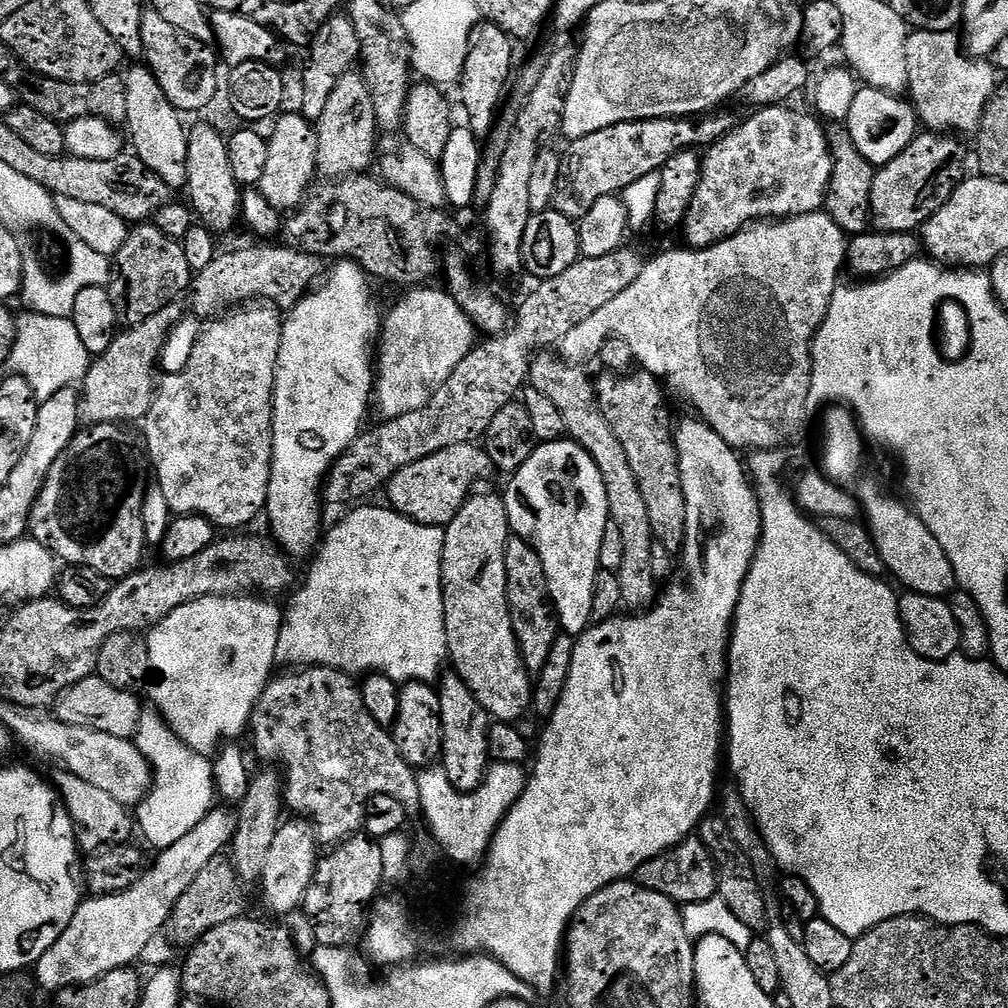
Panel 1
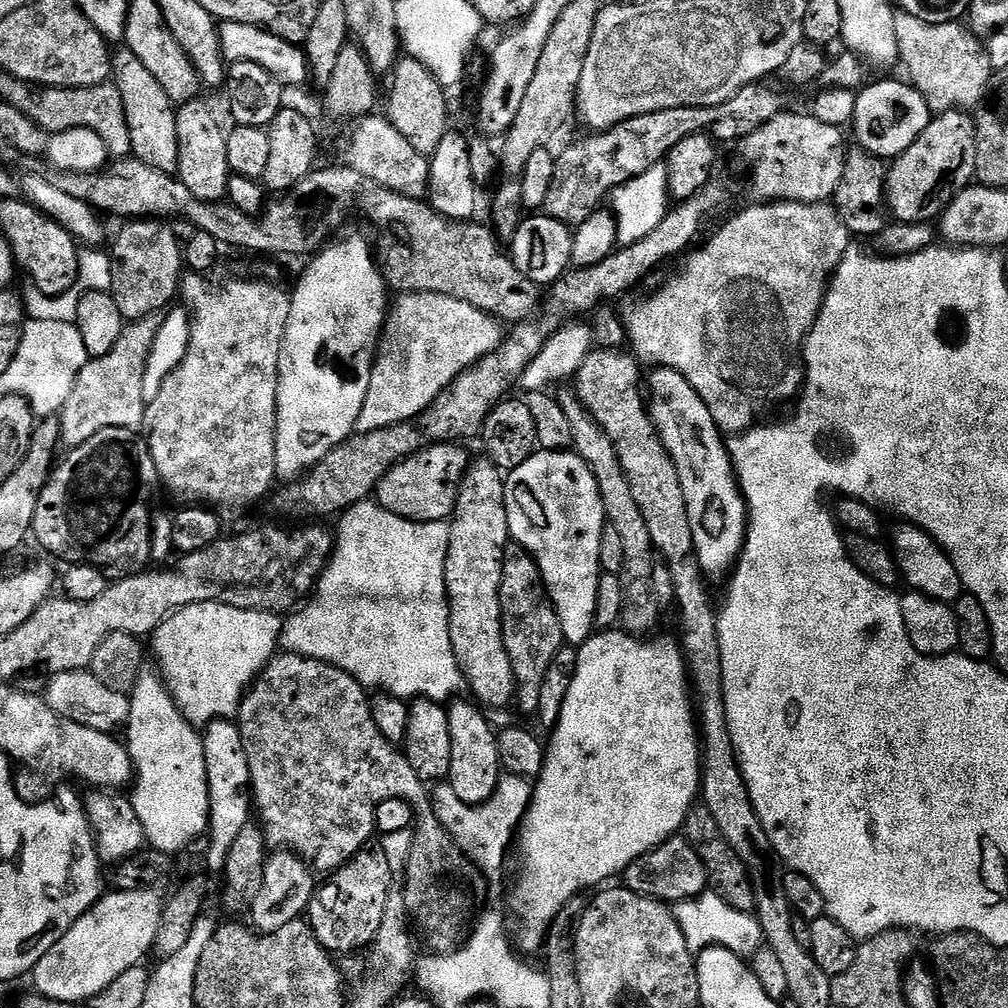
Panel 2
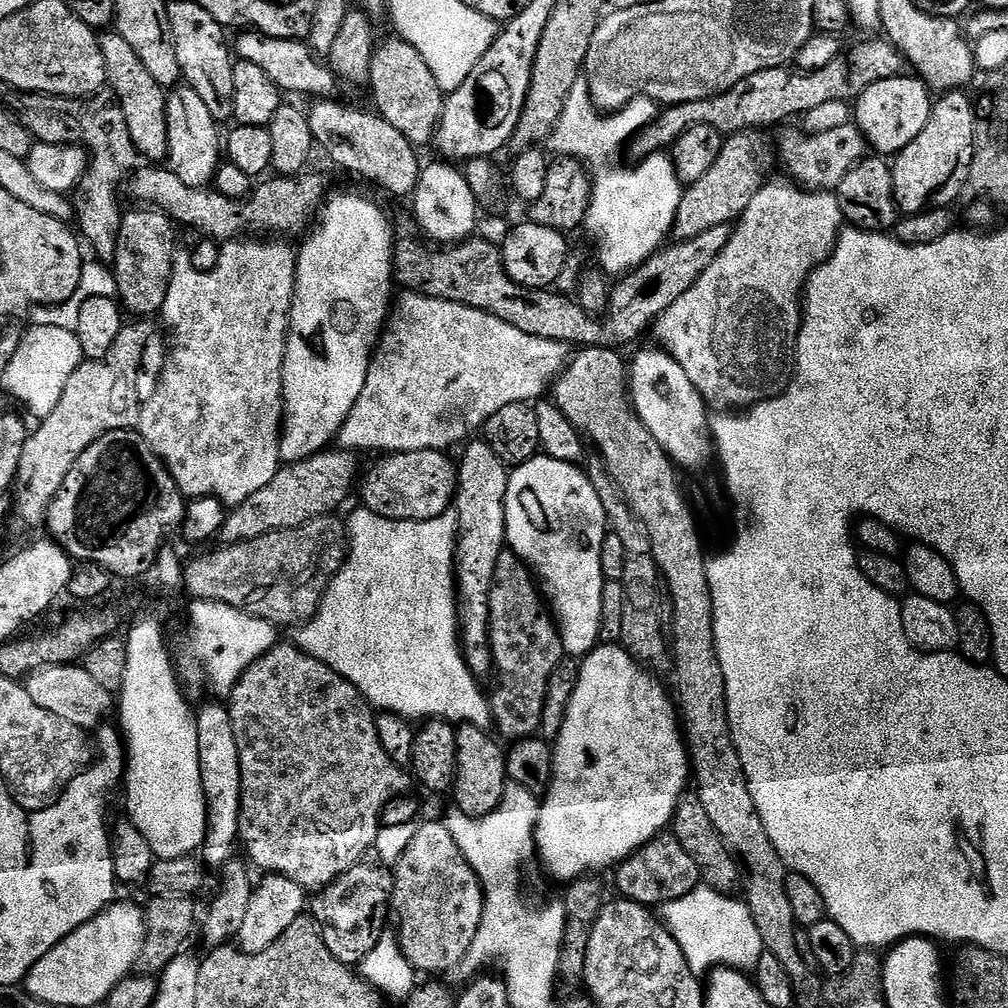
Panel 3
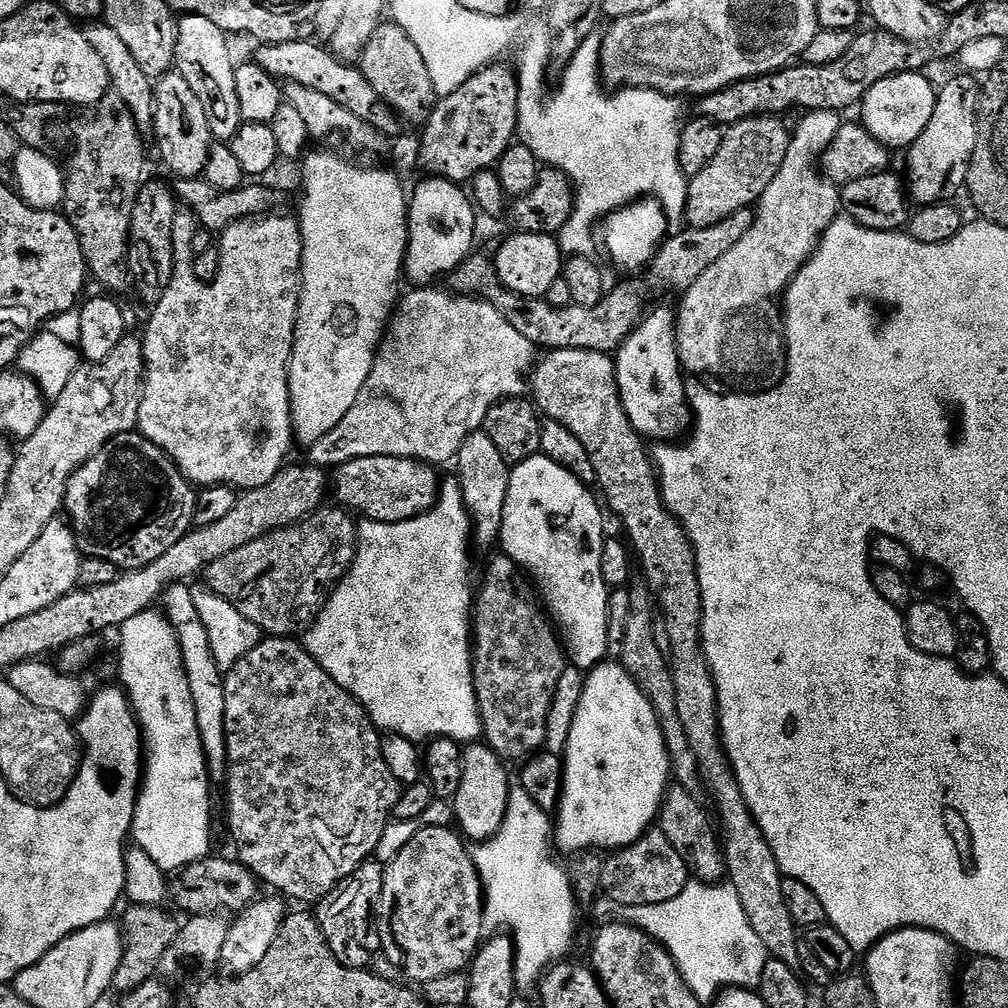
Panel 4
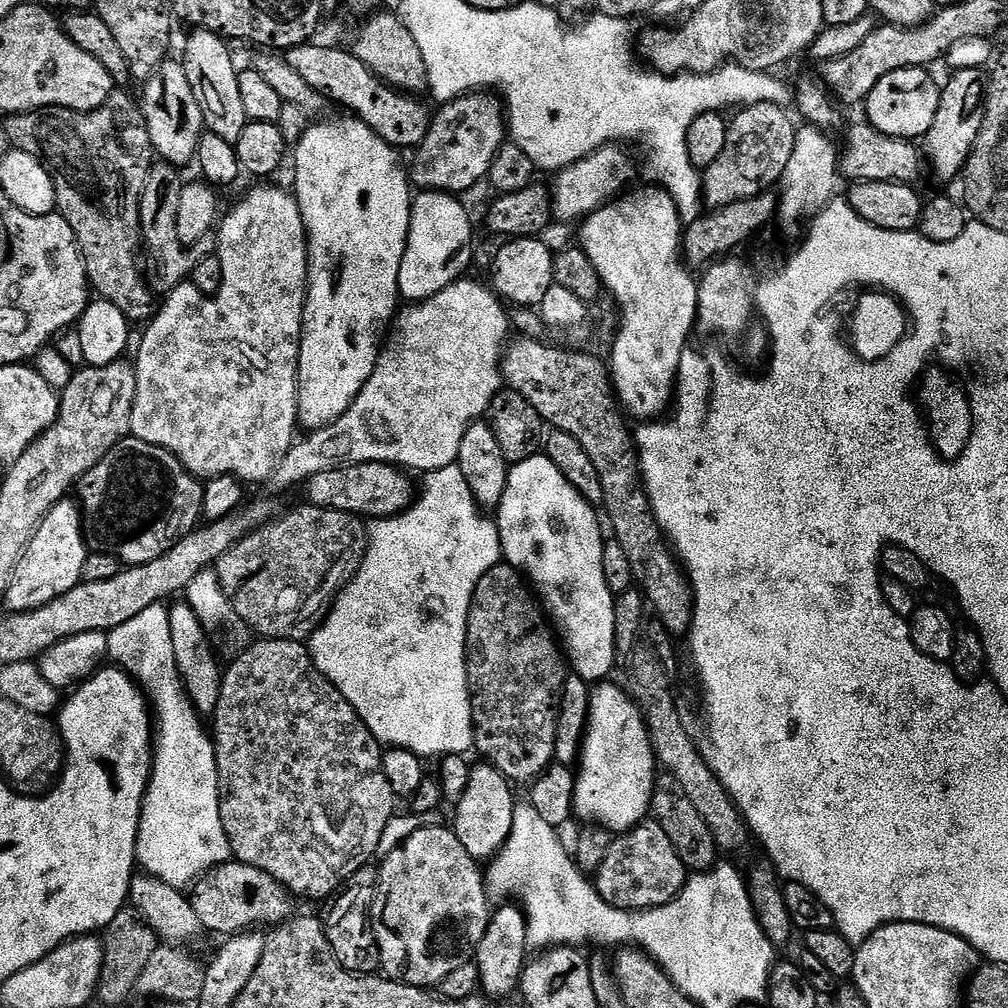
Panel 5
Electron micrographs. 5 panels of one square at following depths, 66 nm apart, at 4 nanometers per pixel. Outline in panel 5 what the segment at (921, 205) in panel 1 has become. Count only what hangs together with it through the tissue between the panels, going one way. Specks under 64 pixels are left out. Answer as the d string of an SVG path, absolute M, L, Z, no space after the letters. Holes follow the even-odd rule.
M984 68L953 71L948 81L943 81L938 102L938 114L934 114L934 126L922 137L922 152L926 164L940 180L952 180L961 175L964 163L972 152L972 144L978 138L984 121L984 93L986 72Z

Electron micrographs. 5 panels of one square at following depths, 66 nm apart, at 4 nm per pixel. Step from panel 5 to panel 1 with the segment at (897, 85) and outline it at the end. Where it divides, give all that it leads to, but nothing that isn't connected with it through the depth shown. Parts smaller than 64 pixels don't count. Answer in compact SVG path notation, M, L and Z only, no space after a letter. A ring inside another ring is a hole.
M860 86L851 103L846 127L850 138L854 138L854 146L858 146L858 154L873 166L879 166L898 158L898 154L912 144L918 134L918 117L915 108L903 95Z

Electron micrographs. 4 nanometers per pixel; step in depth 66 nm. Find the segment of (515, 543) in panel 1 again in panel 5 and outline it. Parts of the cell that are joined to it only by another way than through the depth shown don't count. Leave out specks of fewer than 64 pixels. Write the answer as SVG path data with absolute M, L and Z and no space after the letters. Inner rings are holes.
M507 562L498 563L486 570L474 590L468 611L466 655L475 751L480 751L484 755L481 757L495 766L513 785L531 785L554 760L556 719L560 713L560 695L564 689L566 657L525 577Z

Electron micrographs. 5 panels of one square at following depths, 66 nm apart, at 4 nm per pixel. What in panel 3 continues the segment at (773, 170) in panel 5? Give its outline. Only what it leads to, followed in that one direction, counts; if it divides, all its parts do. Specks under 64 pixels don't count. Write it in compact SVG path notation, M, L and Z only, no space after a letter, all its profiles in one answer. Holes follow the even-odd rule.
M749 130L733 132L725 139L721 154L705 177L683 189L681 205L670 229L676 240L698 238L698 234L704 234L711 227L733 223L745 212L751 199L764 187L766 176L776 166L775 145L764 136L767 135L763 131Z

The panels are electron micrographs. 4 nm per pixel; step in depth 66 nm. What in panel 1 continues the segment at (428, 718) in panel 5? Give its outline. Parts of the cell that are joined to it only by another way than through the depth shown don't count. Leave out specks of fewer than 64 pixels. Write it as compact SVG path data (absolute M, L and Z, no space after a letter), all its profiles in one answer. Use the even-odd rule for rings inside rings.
M368 506L345 511L348 513L329 532L327 529L304 585L302 580L291 593L292 601L288 609L283 609L280 621L277 665L319 666L337 668L349 674L379 674L395 680L400 686L412 680L435 681L441 675L440 667L448 660L440 569L444 528L419 524L393 512L388 506L364 507Z

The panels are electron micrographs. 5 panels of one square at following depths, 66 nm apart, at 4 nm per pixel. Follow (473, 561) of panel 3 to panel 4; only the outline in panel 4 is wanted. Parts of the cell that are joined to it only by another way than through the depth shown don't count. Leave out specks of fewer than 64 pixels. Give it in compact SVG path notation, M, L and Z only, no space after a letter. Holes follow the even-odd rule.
M481 430L470 434L466 442L462 442L460 453L454 461L454 467L457 472L455 475L460 481L468 519L471 520L474 529L475 543L495 545L500 538L504 503L506 494L510 490L510 478L512 477L510 465L506 462L506 458L502 458L498 446L494 446L490 434Z

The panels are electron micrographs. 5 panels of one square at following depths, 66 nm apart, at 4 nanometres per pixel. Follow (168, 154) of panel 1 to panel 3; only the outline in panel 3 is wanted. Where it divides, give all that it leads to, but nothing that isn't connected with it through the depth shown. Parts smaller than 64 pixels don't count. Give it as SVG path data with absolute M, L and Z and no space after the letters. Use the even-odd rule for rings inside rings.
M114 30L99 33L102 46L102 58L106 58L107 87L116 101L122 106L122 114L126 114L126 126L130 130L130 142L134 142L137 153L148 162L164 162L168 159L168 143L170 134L166 126L166 106L168 92L158 82L154 82L150 70L142 66L142 58L134 54L134 50Z

